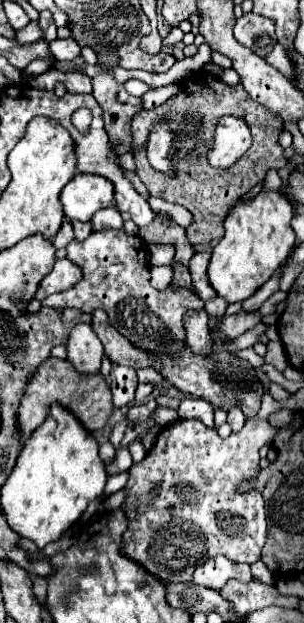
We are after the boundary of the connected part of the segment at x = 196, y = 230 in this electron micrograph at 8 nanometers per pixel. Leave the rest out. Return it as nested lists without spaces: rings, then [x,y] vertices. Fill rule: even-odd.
[[[199,71],[191,77],[187,77],[181,83],[179,95],[171,97],[167,103],[163,103],[157,109],[141,111],[141,115],[137,115],[133,119],[133,139],[139,145],[143,145],[147,141],[147,131],[151,129],[151,125],[157,123],[159,117],[171,119],[173,131],[179,139],[179,153],[177,153],[179,163],[175,163],[175,167],[179,167],[179,175],[175,179],[167,179],[167,175],[163,175],[161,171],[155,171],[147,163],[147,155],[143,155],[143,151],[135,153],[137,175],[143,181],[143,185],[147,187],[149,195],[161,197],[169,203],[183,205],[193,213],[193,225],[187,229],[189,241],[193,245],[209,243],[213,239],[221,239],[223,233],[225,233],[223,221],[225,221],[229,209],[249,189],[253,189],[257,183],[261,183],[265,179],[267,171],[281,169],[281,167],[287,165],[287,159],[281,153],[283,149],[277,143],[277,137],[283,129],[279,127],[279,123],[275,123],[275,115],[271,115],[271,111],[263,111],[263,107],[259,107],[243,91],[241,85],[229,87],[223,81],[219,81],[217,77],[209,77],[209,75],[211,73]],[[199,79],[201,79],[201,89],[199,89]],[[223,115],[237,115],[237,117],[245,119],[249,129],[251,129],[251,135],[253,135],[253,145],[239,159],[239,163],[235,163],[235,167],[231,167],[227,171],[215,171],[215,167],[211,169],[211,165],[207,163],[205,155],[207,155],[207,147],[211,147],[211,143],[213,143],[213,131],[215,131],[215,127],[217,127],[217,123]]]

